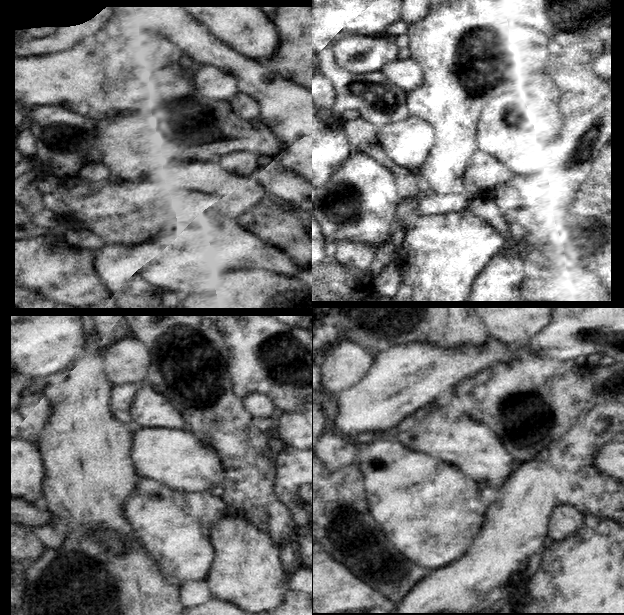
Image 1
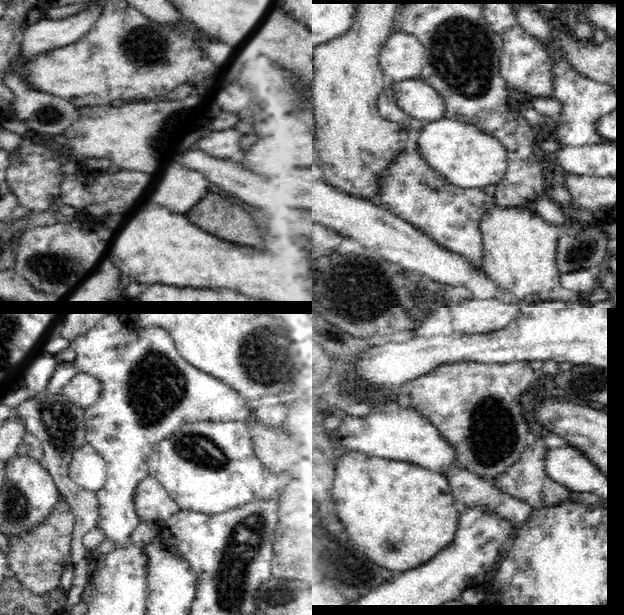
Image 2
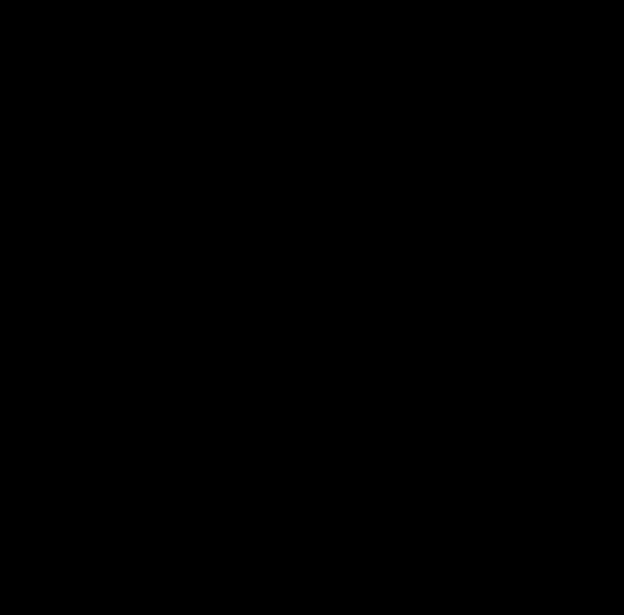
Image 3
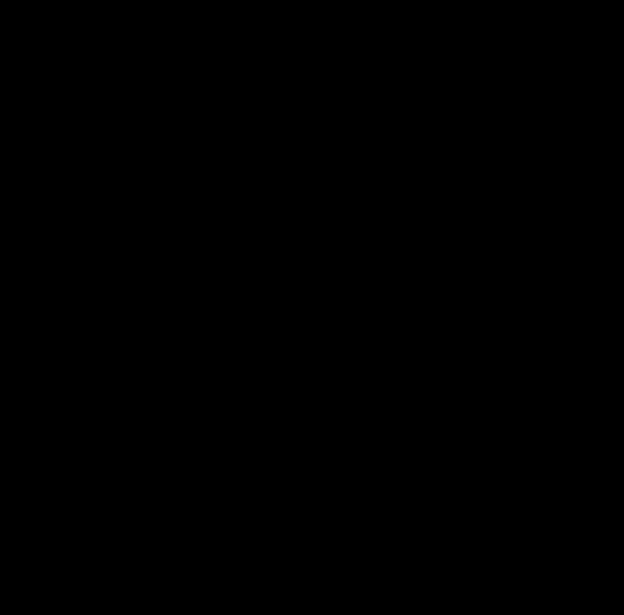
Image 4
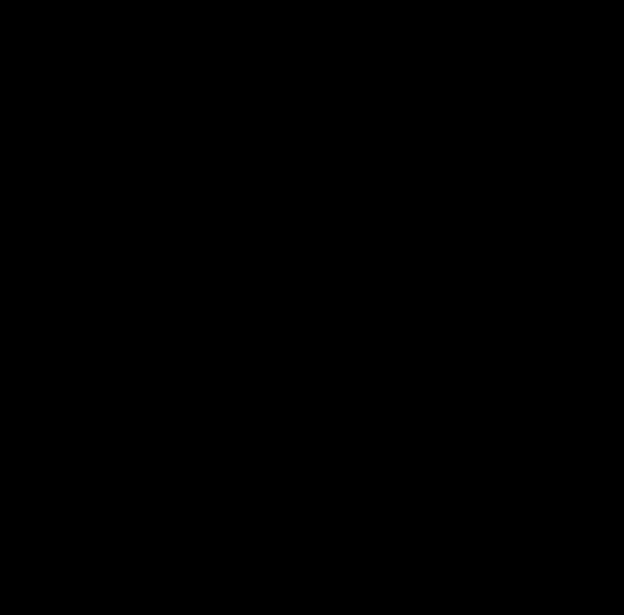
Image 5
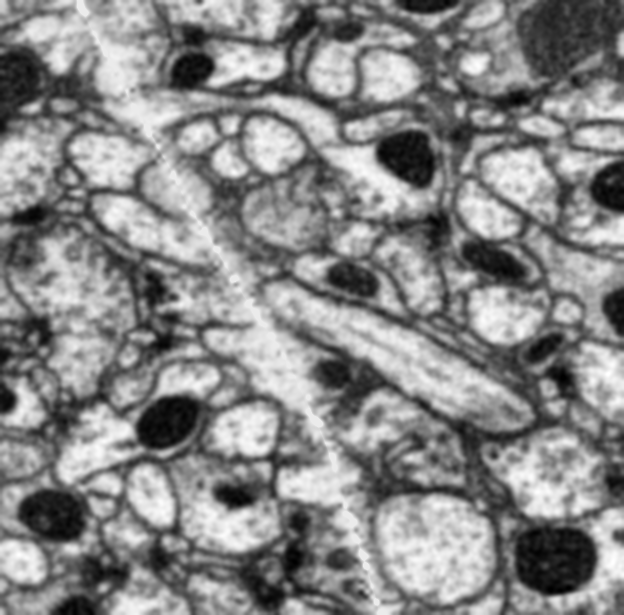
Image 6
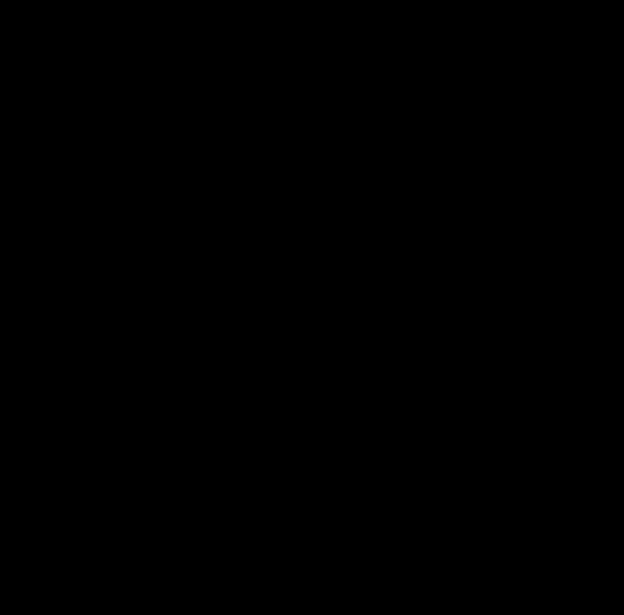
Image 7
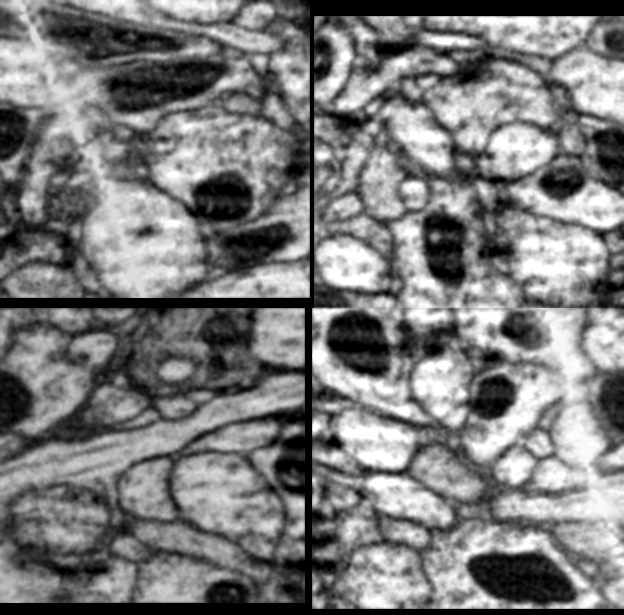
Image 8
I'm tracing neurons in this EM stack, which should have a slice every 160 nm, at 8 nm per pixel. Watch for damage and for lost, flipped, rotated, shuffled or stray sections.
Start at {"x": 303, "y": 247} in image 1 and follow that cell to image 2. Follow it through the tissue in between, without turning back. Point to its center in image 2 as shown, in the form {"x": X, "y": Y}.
{"x": 228, "y": 222}

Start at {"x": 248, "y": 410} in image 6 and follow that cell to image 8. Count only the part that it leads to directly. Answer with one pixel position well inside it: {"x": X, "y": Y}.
{"x": 518, "y": 150}

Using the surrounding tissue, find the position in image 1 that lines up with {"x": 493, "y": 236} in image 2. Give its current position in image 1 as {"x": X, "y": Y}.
{"x": 213, "y": 539}

